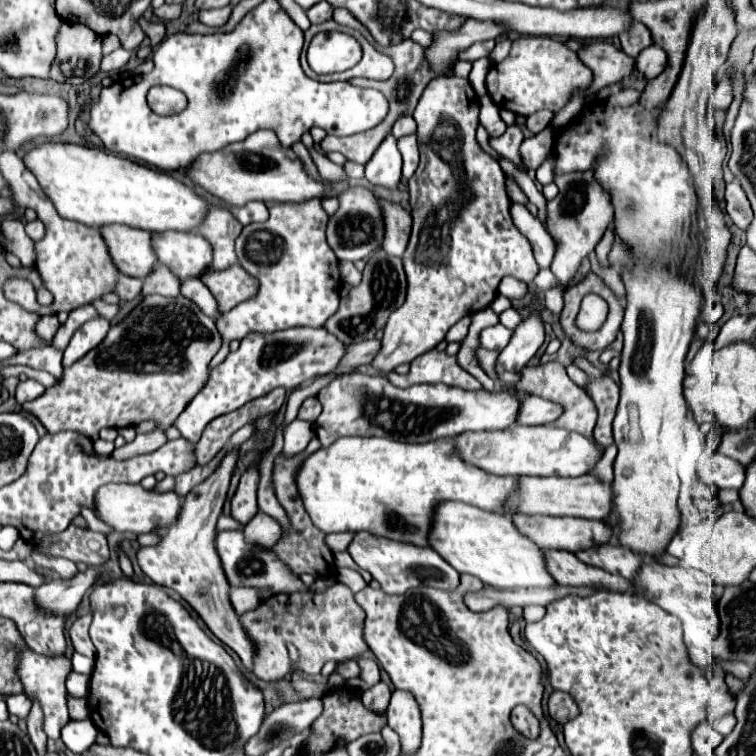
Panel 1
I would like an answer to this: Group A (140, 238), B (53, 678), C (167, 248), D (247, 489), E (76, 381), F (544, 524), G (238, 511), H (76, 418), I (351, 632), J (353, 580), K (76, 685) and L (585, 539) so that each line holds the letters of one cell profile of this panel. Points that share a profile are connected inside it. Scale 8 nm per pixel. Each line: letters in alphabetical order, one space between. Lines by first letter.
A
B
C
D G
E H
F L
I
J
K

